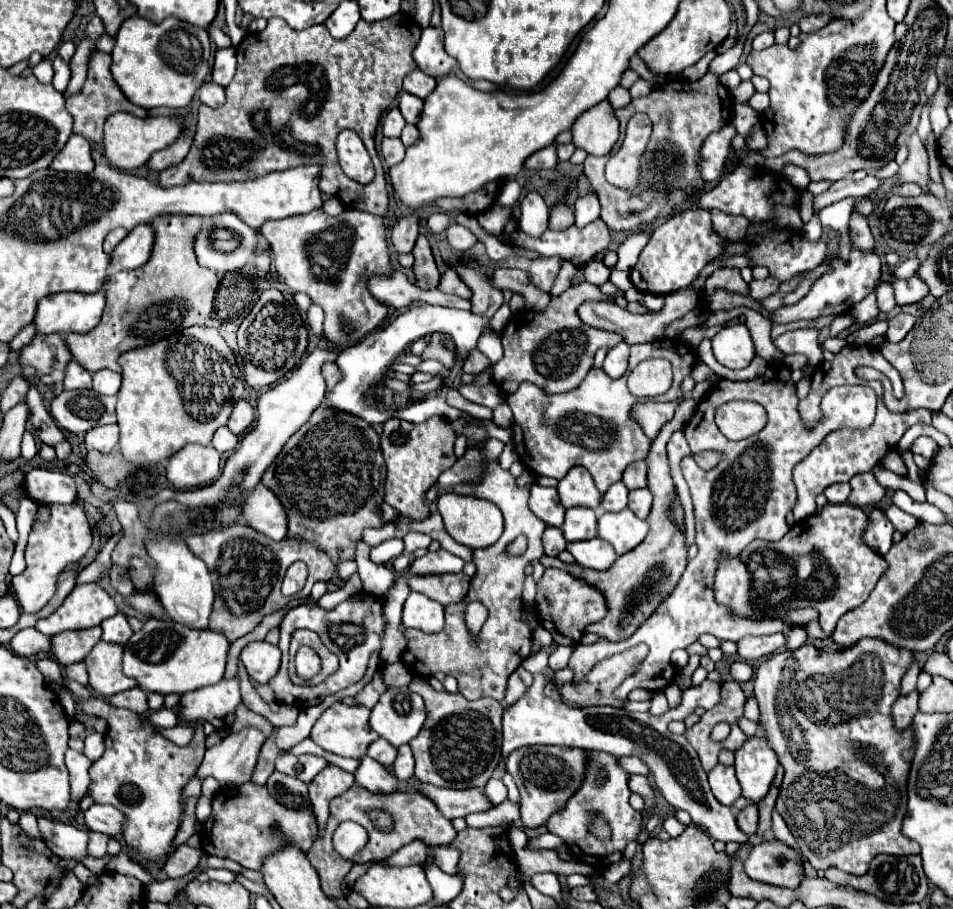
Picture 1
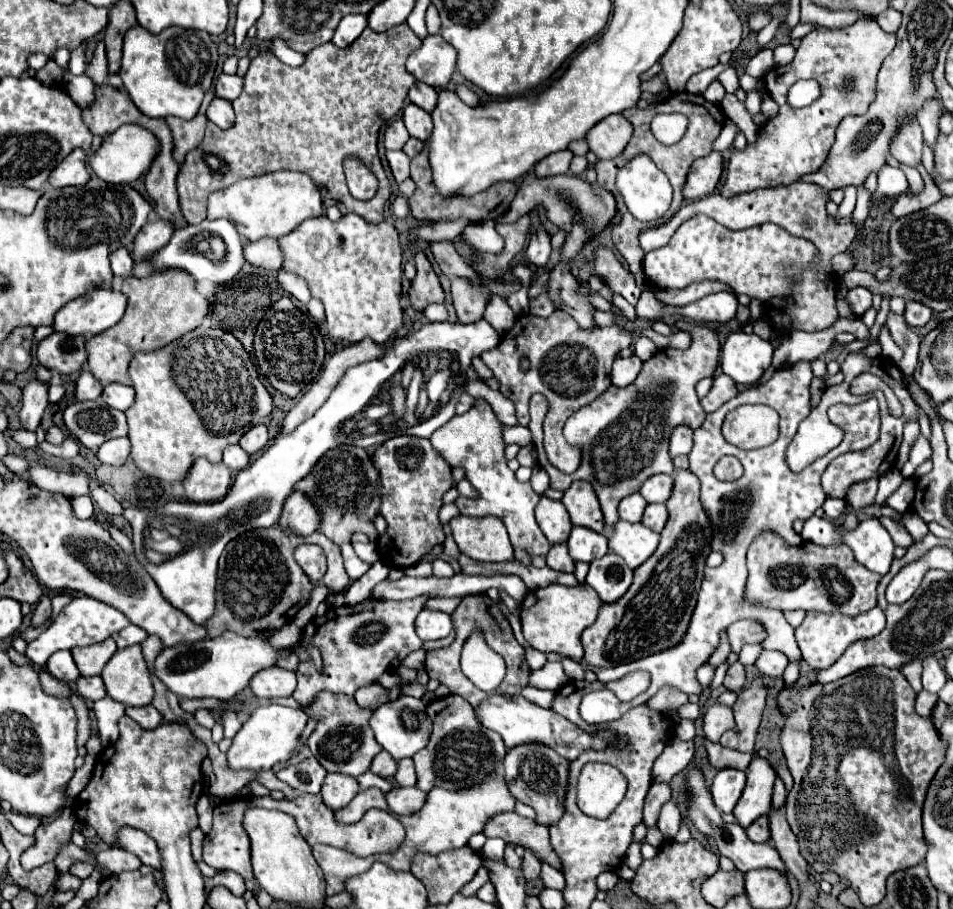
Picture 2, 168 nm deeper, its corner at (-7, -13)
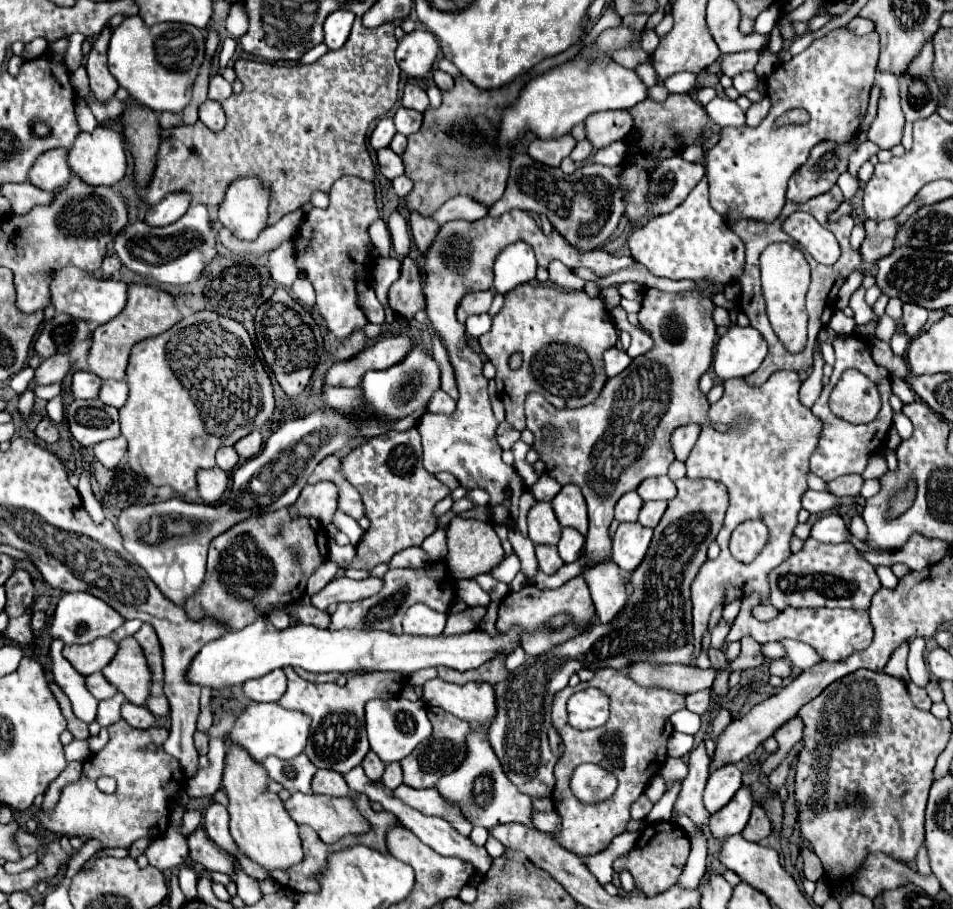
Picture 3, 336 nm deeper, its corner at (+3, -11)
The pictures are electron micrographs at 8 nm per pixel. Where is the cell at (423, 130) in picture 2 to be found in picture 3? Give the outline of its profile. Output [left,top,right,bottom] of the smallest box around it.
[393,108,423,136]

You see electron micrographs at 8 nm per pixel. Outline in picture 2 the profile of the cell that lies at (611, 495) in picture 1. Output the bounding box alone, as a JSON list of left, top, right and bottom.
[619,494,647,522]

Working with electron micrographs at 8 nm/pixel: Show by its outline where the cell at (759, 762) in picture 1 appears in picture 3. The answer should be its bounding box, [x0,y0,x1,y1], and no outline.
[709,788,753,840]

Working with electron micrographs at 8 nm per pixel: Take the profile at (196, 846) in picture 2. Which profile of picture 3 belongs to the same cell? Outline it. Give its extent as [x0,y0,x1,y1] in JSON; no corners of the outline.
[145,806,187,872]

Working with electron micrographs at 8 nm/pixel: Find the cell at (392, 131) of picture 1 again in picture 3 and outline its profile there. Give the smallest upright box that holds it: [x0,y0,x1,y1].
[369,118,395,150]

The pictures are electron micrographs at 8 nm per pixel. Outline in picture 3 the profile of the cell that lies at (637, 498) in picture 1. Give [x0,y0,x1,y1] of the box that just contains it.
[639,502,667,528]

